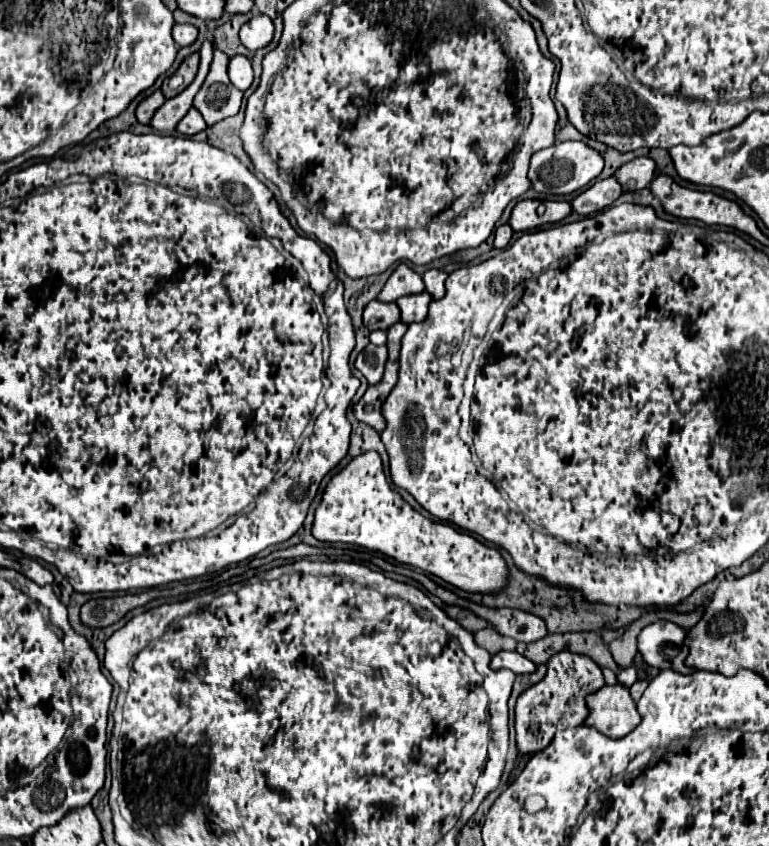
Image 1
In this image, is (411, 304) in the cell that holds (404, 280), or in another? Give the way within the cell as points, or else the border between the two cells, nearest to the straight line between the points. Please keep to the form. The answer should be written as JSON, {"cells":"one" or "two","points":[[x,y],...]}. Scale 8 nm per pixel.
{"cells":"two","points":[[396,302],[400,297],[405,297],[406,295],[420,294],[423,293],[425,290]]}

